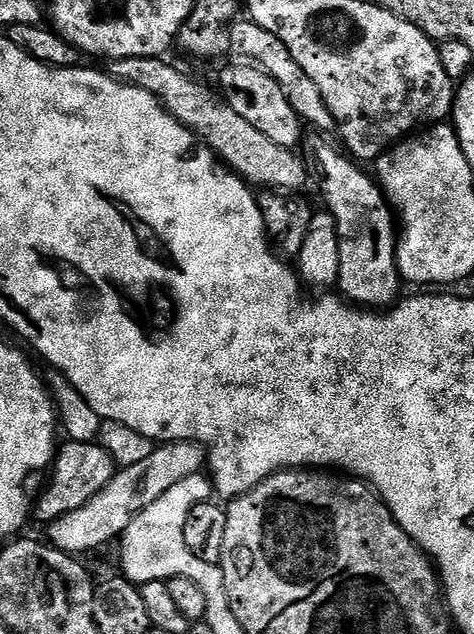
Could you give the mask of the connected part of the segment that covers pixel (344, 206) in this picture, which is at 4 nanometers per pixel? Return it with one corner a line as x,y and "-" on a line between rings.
306,132
303,137
304,149
304,160
312,176
313,173
317,176
321,197
325,200
324,208
339,227
337,285
342,289
340,292
357,307
372,307
381,311
392,306
402,296
403,288
401,274
397,271
399,233
395,228
394,210
381,192
381,186
370,174
368,177
361,170
364,168
354,158
346,155
340,148
337,150
332,139
324,132

